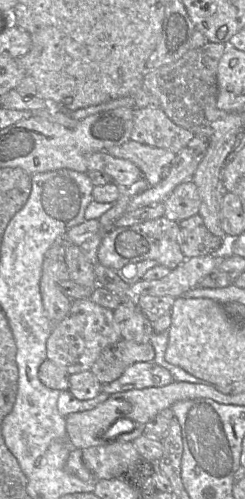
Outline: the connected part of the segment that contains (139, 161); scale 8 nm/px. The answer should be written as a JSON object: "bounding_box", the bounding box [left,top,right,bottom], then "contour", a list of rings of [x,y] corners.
{"bounding_box":[105,139,176,185],"contour":[[[129,139],[120,146],[114,146],[105,152],[116,158],[133,162],[142,172],[148,185],[160,182],[176,154],[167,149],[152,147]]]}

